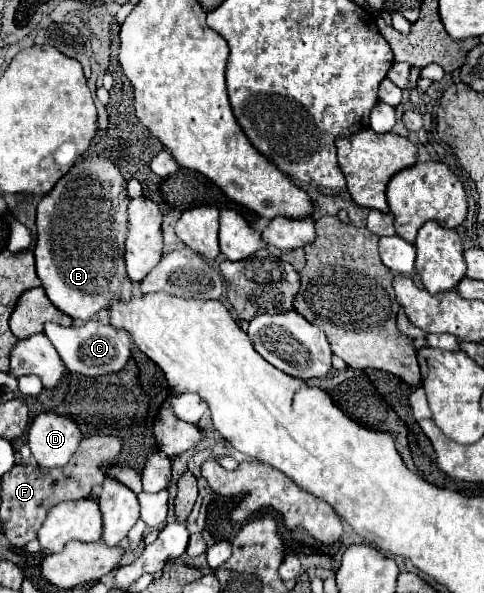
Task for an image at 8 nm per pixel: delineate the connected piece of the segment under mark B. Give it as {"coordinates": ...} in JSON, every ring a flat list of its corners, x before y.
{"coordinates":[[108,150,96,158,84,158,76,162,66,176,48,192,38,204,38,242,36,242,36,272,42,280,46,296,56,304,58,310,72,316,74,320,90,320,100,310,110,310,114,300,130,300,132,282,124,268,124,238,126,238,126,180,120,174,118,150]]}

